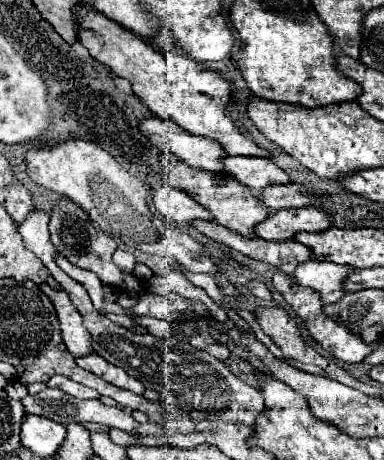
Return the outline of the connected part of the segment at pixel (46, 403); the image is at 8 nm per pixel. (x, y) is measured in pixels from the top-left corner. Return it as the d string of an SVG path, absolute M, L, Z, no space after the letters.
M44 388L40 392L40 396L24 396L22 400L22 406L28 414L40 414L40 416L46 416L54 422L60 422L60 424L70 424L70 422L80 422L80 424L86 424L86 422L96 422L96 424L104 424L108 428L120 428L124 432L138 432L138 434L166 434L166 428L160 426L160 424L140 424L136 422L130 414L126 414L122 408L108 408L104 406L100 400L80 400L80 398L74 398L74 396L68 396L66 392L62 392L60 388Z

